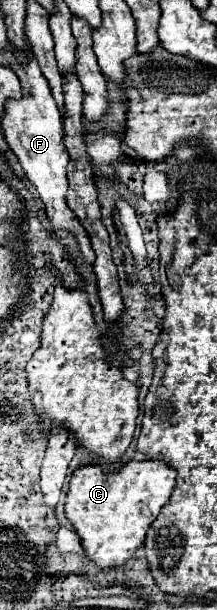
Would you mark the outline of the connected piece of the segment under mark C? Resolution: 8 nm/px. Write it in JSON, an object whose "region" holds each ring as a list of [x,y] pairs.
{"region":[[[160,458],[130,460],[126,466],[114,472],[96,464],[86,464],[80,466],[70,478],[70,490],[66,496],[66,518],[74,524],[78,536],[82,538],[84,552],[92,562],[96,562],[102,568],[120,566],[128,558],[132,558],[136,548],[144,542],[150,524],[156,520],[158,512],[168,502],[174,486],[176,486],[176,470],[172,466],[166,466],[166,462],[162,462]]]}

